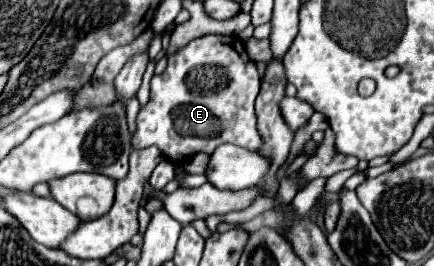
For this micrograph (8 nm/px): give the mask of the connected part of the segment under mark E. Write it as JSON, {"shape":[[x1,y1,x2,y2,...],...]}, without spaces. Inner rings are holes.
{"shape":[[218,34,200,36,174,56,168,56,168,68,152,78,150,100,136,116,132,148,158,146,172,162,182,162,198,152,210,154,224,142,246,150,258,150,262,144,254,116,258,90,260,76,242,40,238,42,236,36],[190,70,192,88,188,80]]}

